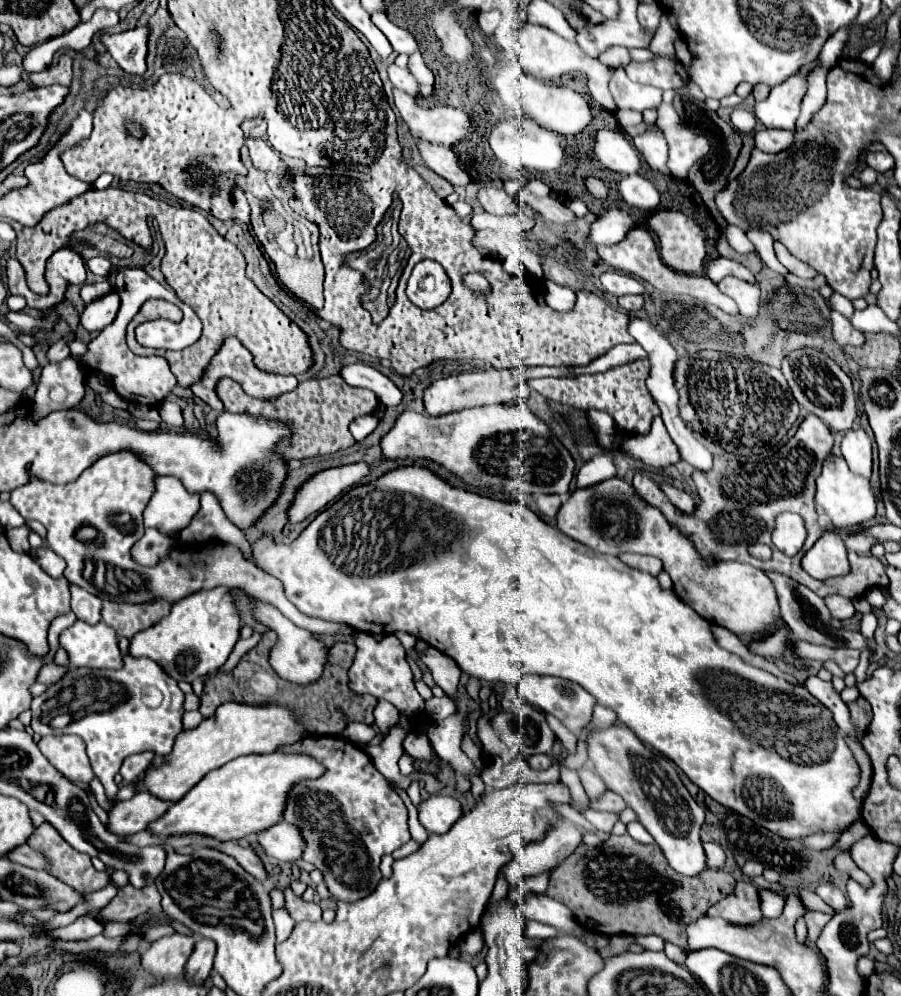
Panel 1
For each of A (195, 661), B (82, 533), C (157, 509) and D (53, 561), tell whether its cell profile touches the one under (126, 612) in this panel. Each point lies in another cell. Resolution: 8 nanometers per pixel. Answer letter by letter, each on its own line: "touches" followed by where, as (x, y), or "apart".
A: touches (154, 623)
B: touches (138, 602)
C: apart
D: apart

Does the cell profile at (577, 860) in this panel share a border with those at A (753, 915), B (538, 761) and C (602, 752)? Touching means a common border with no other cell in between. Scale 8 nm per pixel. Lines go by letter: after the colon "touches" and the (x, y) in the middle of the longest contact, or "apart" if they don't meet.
A: touches (722, 899)
B: apart
C: touches (672, 867)

